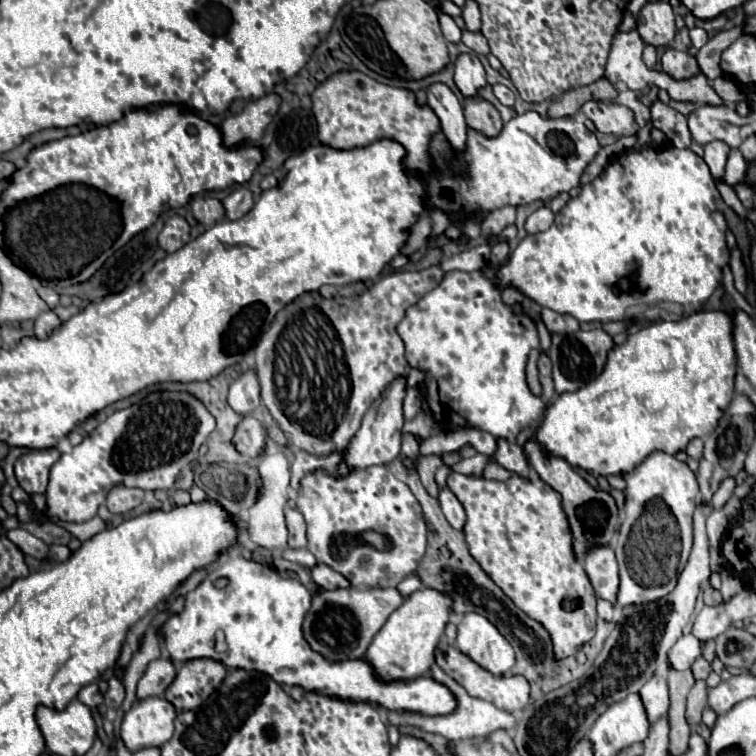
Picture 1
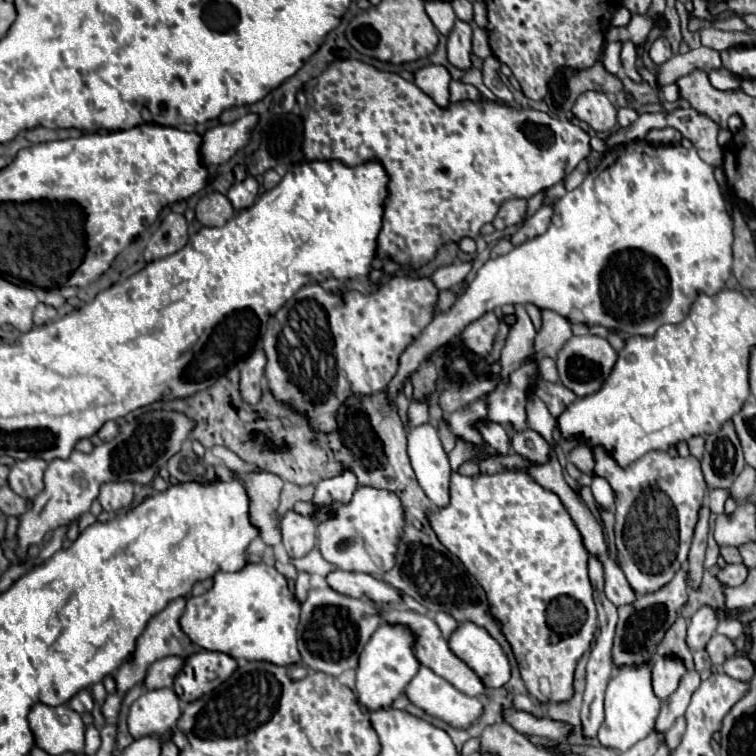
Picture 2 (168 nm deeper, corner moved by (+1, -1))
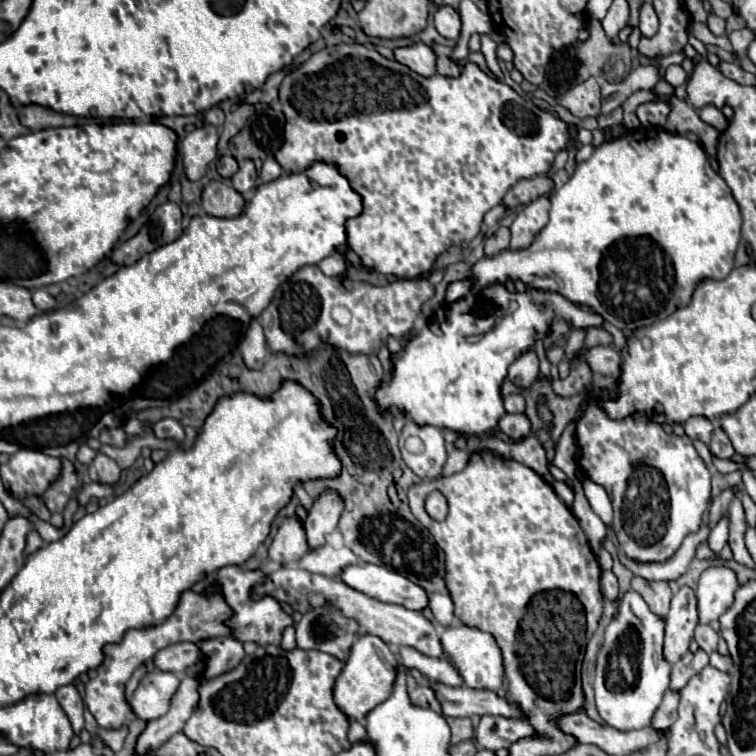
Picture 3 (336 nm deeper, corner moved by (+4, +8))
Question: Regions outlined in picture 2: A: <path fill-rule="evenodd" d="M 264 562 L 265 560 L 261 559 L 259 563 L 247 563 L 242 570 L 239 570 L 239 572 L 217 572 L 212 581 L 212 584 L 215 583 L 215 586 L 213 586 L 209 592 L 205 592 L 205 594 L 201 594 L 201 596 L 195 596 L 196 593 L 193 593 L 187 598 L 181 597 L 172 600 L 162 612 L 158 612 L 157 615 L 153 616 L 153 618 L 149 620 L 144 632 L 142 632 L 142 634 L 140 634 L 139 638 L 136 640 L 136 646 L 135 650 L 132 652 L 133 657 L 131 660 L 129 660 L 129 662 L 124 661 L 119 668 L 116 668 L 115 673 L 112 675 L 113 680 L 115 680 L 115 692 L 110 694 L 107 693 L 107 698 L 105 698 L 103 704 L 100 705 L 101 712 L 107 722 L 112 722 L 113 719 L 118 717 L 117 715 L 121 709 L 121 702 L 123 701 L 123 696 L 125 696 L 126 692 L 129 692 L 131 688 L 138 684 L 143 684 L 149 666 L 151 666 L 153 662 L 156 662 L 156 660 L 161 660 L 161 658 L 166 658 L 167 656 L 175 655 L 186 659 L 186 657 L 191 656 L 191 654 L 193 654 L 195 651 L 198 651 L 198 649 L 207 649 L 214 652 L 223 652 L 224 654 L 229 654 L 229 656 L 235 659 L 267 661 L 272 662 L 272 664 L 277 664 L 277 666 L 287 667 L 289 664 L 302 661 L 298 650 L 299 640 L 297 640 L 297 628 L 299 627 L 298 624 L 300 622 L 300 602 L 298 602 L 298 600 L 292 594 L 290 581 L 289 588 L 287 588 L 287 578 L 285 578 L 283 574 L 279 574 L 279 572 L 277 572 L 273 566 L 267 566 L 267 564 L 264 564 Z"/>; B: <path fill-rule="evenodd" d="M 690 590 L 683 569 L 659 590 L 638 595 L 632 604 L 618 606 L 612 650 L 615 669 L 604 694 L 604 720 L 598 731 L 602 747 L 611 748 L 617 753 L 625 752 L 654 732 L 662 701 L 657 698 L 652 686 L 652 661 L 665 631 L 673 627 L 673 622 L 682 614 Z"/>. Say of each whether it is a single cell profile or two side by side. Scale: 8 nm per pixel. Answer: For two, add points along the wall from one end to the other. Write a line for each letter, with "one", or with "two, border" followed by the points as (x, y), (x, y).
A: two, border (187, 598), (185, 600), (185, 607), (178, 619), (178, 624), (198, 648)
B: two, border (651, 663), (644, 662), (638, 665), (624, 665), (615, 668)

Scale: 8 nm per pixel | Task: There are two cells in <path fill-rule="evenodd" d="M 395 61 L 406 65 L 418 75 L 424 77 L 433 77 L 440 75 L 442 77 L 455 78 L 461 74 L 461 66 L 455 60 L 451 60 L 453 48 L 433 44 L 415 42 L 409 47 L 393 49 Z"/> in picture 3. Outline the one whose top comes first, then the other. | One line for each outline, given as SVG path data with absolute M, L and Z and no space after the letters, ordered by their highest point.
M415 42L409 47L393 49L395 61L406 65L418 75L433 77L437 74L437 56L433 46Z
M433 44L433 48L437 56L437 75L448 78L460 76L462 67L451 60L453 48L439 44Z

